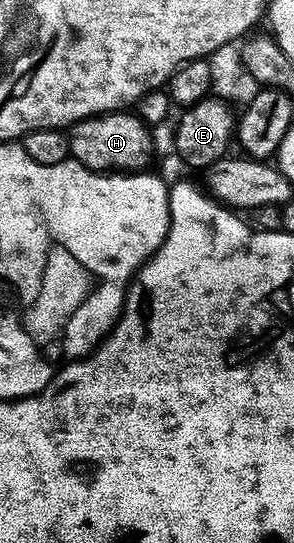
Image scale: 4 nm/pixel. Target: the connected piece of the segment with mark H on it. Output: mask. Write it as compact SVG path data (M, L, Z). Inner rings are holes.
M129 110L107 112L81 120L68 129L69 155L87 166L92 172L108 173L110 170L141 170L146 167L153 152L150 129L140 116Z

